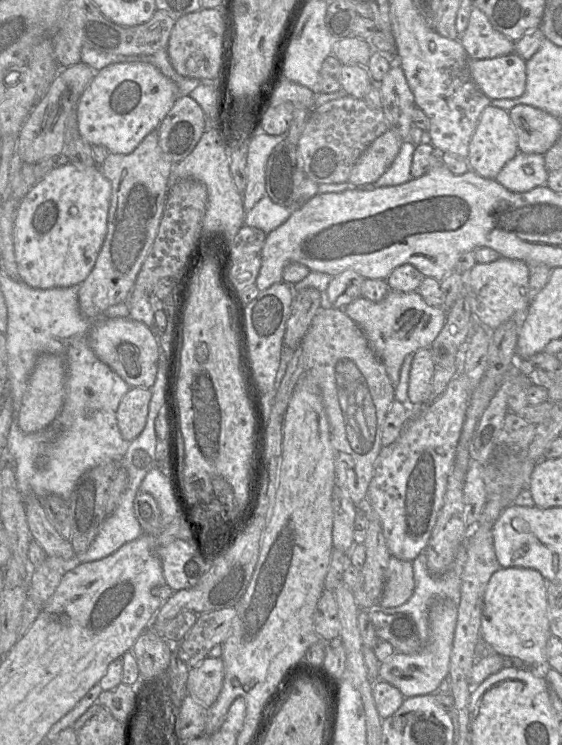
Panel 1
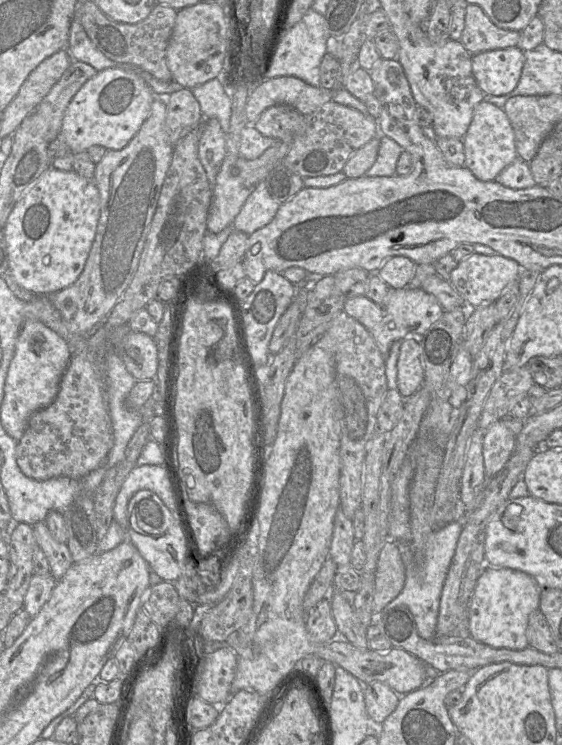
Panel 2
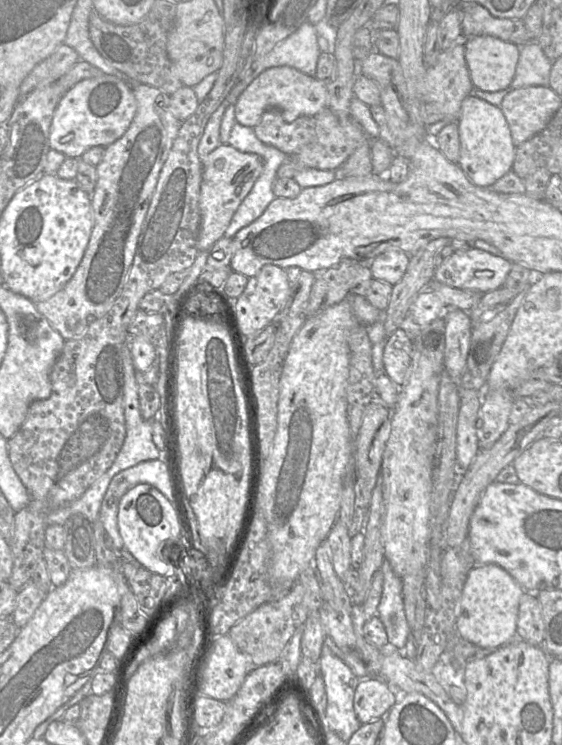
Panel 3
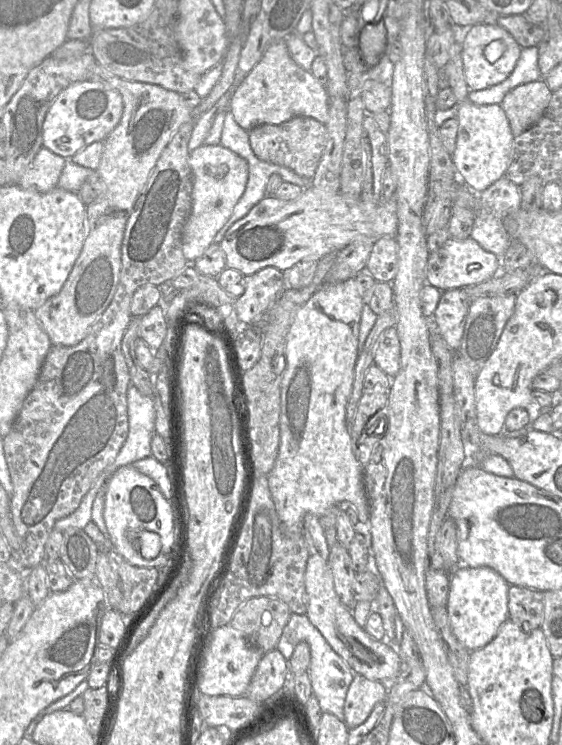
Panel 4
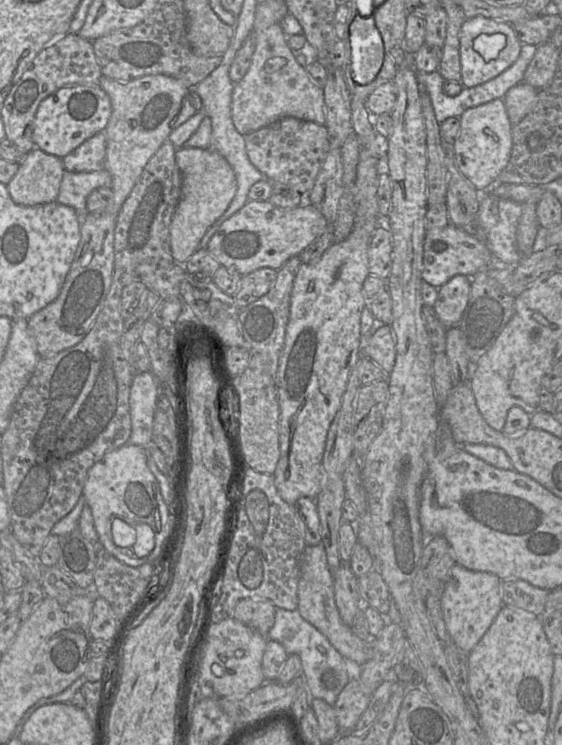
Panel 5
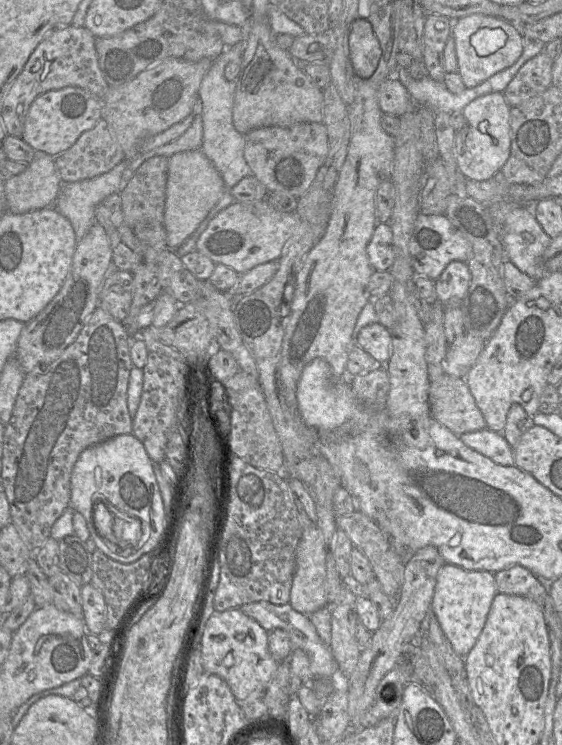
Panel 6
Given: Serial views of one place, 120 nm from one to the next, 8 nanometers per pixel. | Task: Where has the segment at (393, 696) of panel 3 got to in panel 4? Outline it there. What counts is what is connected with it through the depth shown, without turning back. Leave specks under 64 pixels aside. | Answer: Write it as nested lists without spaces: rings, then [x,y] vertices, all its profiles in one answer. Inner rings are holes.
[[[356,674],[348,688],[344,703],[344,723],[349,729],[365,722],[377,703],[385,702],[387,686]]]

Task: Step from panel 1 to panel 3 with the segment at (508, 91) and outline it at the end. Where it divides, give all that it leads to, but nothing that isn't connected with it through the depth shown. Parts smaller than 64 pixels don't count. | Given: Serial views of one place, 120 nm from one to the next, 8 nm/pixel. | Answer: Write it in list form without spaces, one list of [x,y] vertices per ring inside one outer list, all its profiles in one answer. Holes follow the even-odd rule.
[[[489,35],[467,38],[465,59],[474,89],[486,92],[506,89],[515,76],[520,48]]]

